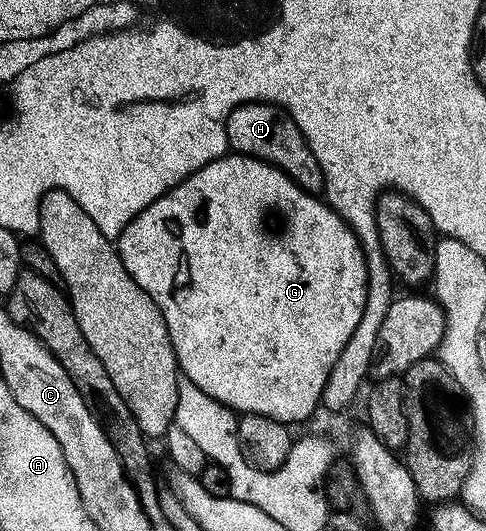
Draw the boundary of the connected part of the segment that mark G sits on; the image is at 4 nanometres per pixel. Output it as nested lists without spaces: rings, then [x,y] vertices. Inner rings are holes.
[[[228,152],[222,158],[205,164],[179,182],[172,190],[162,194],[156,202],[149,204],[120,232],[117,249],[125,272],[133,276],[135,283],[157,304],[165,324],[169,328],[171,343],[175,349],[175,359],[179,362],[182,377],[193,380],[201,392],[213,396],[221,404],[240,415],[260,414],[284,424],[306,423],[311,413],[323,402],[323,389],[333,372],[333,364],[341,356],[353,328],[361,324],[367,299],[367,258],[363,255],[363,245],[345,224],[337,211],[332,210],[322,197],[308,194],[283,170],[253,158],[250,154]]]

